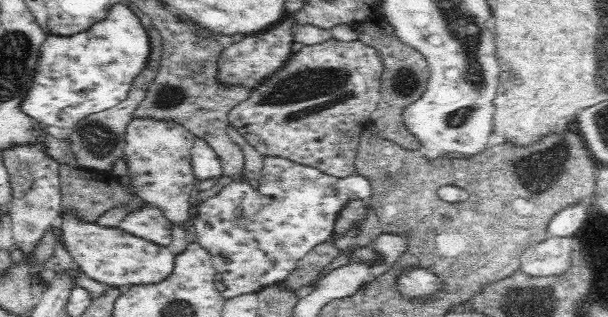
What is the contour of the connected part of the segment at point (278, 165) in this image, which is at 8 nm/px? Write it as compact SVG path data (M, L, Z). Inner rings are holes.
M264 156L262 177L248 185L256 191L254 211L220 211L218 201L202 201L192 209L195 242L210 254L216 274L222 275L226 299L281 284L304 255L333 233L337 213L348 200L370 202L373 195L370 182L362 175L336 179L276 156Z

